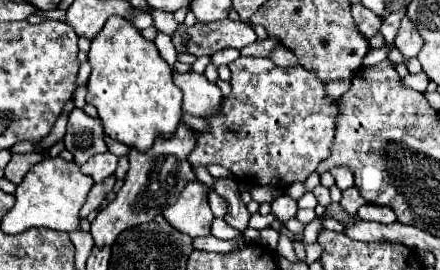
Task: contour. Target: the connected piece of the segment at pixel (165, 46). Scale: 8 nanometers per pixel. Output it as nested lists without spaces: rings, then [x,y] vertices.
[[[157,32],[157,36],[155,36],[155,46],[157,46],[157,50],[159,50],[159,54],[167,60],[167,64],[175,64],[177,62],[177,54],[175,54],[175,48],[173,48],[173,42],[171,42],[171,36],[167,36],[167,34],[163,34],[163,32]]]

